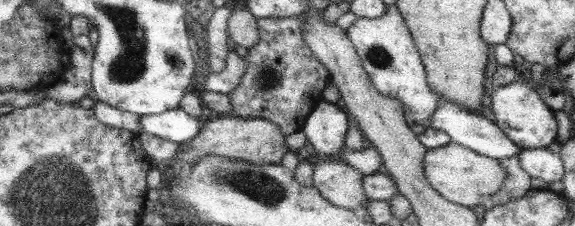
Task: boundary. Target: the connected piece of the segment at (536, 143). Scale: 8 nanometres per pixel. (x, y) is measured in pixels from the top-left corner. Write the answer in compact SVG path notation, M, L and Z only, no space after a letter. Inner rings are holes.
M522 75L518 80L501 85L491 93L491 111L495 118L495 125L509 137L520 149L544 148L555 140L555 118L551 110L543 104L539 98L537 88L542 85L541 81L526 78Z

